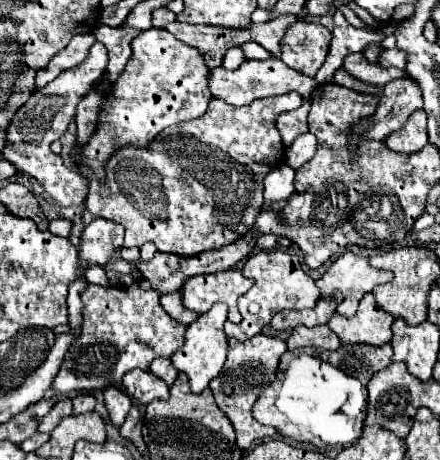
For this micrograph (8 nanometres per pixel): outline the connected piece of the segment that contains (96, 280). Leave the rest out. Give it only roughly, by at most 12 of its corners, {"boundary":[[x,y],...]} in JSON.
{"boundary":[[88,266],[90,284],[110,284],[104,268]]}

